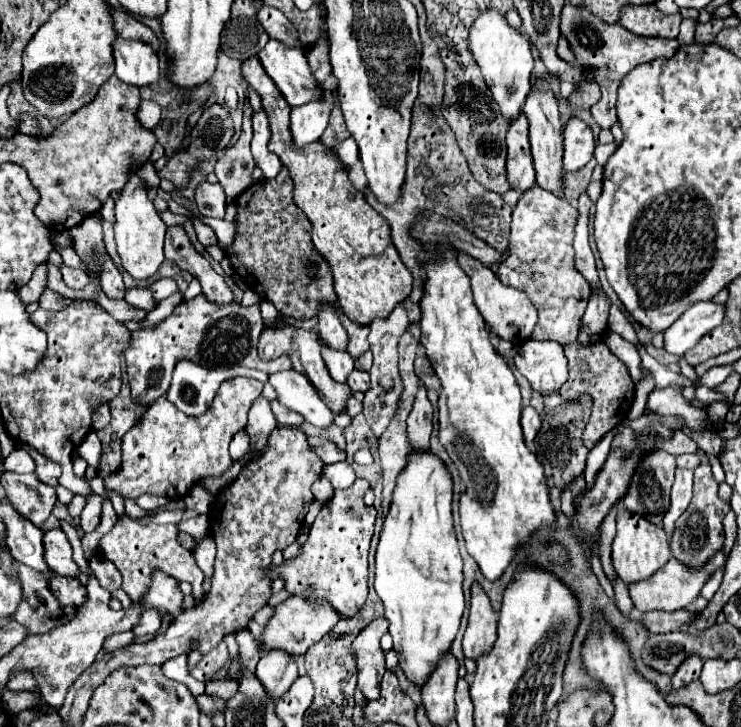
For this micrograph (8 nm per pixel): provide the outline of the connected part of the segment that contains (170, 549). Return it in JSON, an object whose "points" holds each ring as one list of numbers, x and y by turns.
{"points":[[123,516,109,534,105,534,99,542,99,554,105,556,107,560,111,560,119,572,123,574,123,590,131,596,131,600,139,600,139,596,143,596,143,592,147,590,147,584,149,584,149,576,155,568,161,568,163,572,179,578,179,580,185,580,185,582,191,582,193,586,193,596,201,602,203,598,203,572,199,572,197,564,195,564,195,558,193,558,193,552,191,550,185,550,183,546,179,546,177,542,177,526,175,524,165,524,165,526,157,526,157,524,147,524,147,526,141,526,137,522,133,522,131,518]]}

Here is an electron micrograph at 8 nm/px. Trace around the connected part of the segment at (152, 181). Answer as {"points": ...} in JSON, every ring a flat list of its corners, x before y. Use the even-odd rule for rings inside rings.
{"points":[[149,160,137,169,136,175,145,182,148,182,146,184,149,186,158,186,161,181,156,174,154,164]]}

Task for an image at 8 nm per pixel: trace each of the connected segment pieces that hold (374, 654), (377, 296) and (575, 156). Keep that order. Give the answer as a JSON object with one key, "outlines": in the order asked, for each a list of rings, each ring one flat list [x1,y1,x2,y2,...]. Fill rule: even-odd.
{"outlines":[[[379,616,367,628,363,628,351,644,359,672,357,686,369,700,379,698,379,684,385,672,385,654,379,640,387,632,387,628,389,622,385,620,385,616]],[[251,56,249,60,245,60,241,66,241,72,243,72,243,78,249,82,249,86,255,92,259,92,259,96,261,96,261,104,263,104,263,110,267,112,269,126,271,126,269,148,289,168,289,176,293,180,293,202,309,218,309,222,313,226,313,232,311,232,313,244,327,258,327,262,331,266,331,274,335,278,335,292,337,292,339,306,341,306,343,314,359,324,369,324,375,318,387,318,397,302,403,302,409,298,411,284,413,284,411,272,403,266,399,252,391,242,391,230,389,230,387,220,383,216,379,216,367,204,365,194,351,184,347,166,337,160,335,152,329,146,325,146,321,140,317,140,315,144,309,144,307,148,295,148,291,144,291,136,289,136,289,128,287,128,291,106,287,104,287,100,283,100,283,94,275,88,275,82,263,70,263,66,259,64,259,58]],[[571,118,565,124,563,138,565,138,563,170,577,172,579,168,583,168,593,158,595,138,593,138,589,126,579,118]]]}

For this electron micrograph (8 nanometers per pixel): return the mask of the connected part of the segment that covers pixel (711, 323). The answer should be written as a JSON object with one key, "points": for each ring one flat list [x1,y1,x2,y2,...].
{"points":[[711,300,697,302,679,320,665,330,665,350,673,356,683,356,687,350,693,350,699,340,717,328,723,322,723,304]]}

